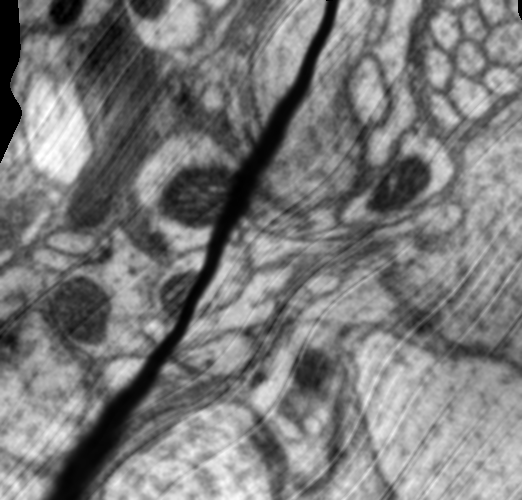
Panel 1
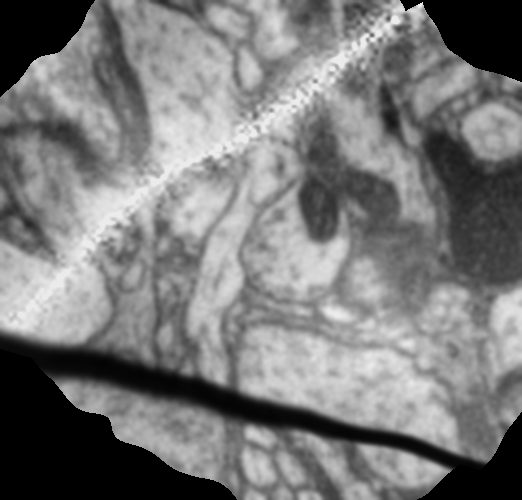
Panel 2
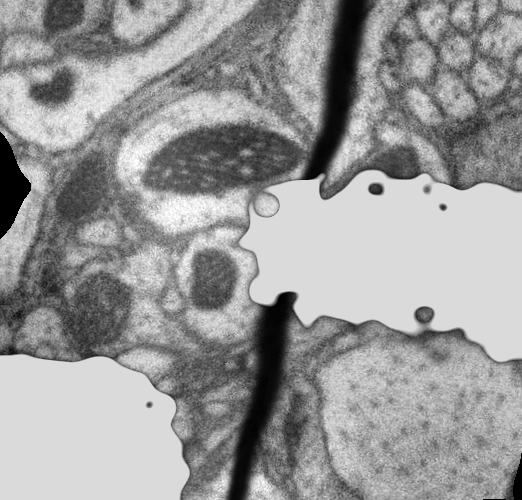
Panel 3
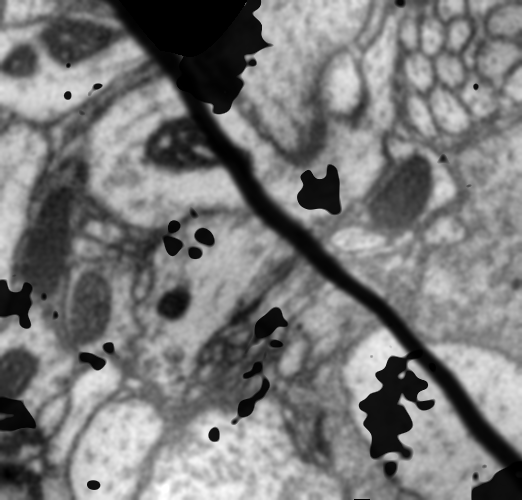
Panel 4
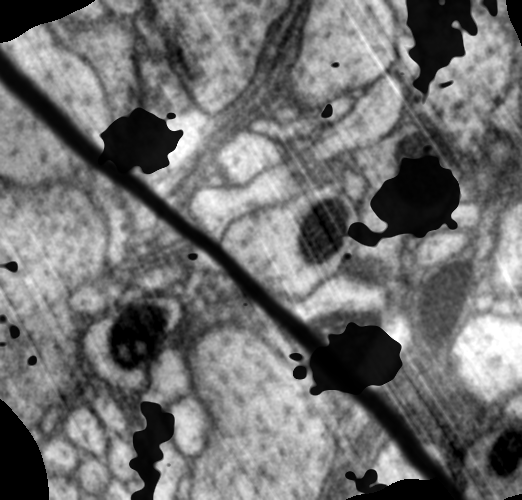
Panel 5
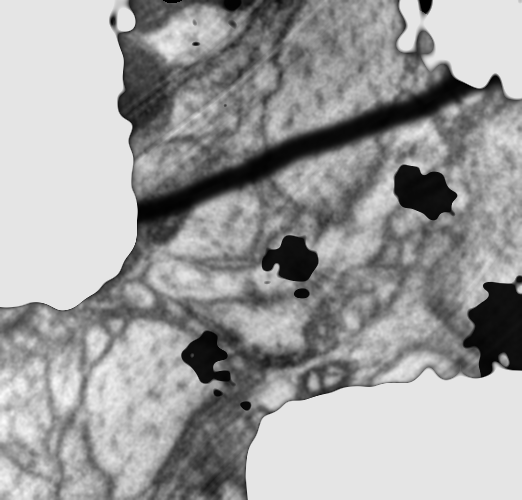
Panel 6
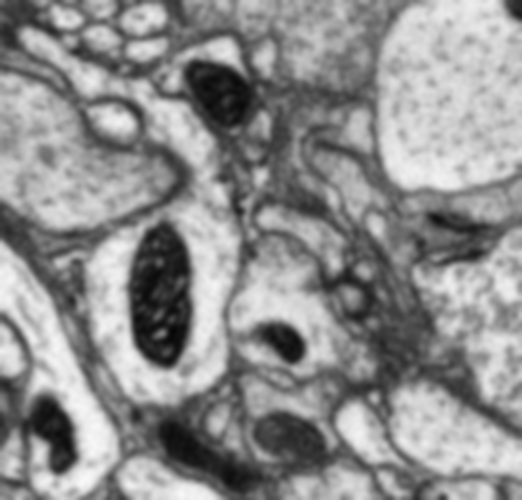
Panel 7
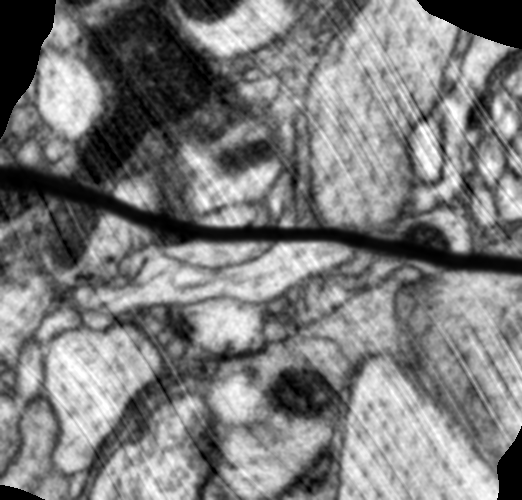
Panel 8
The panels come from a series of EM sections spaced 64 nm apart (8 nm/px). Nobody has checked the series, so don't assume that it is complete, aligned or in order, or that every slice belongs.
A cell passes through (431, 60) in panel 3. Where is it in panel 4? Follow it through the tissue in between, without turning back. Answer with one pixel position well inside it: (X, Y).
(418, 71)

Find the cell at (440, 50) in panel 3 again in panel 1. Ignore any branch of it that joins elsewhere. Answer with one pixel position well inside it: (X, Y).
(469, 57)

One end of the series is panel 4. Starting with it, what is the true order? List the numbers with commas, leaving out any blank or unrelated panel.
4, 7, 3, 5, 1, 8, 2, 6

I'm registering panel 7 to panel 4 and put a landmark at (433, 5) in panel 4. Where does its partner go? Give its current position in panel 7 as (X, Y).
(30, 11)

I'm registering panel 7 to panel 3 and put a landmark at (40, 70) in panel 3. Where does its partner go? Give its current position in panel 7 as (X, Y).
(42, 451)

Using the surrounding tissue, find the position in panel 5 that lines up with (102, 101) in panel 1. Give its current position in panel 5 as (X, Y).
(455, 382)

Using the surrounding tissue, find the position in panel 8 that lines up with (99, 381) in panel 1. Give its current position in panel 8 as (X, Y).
(54, 307)

